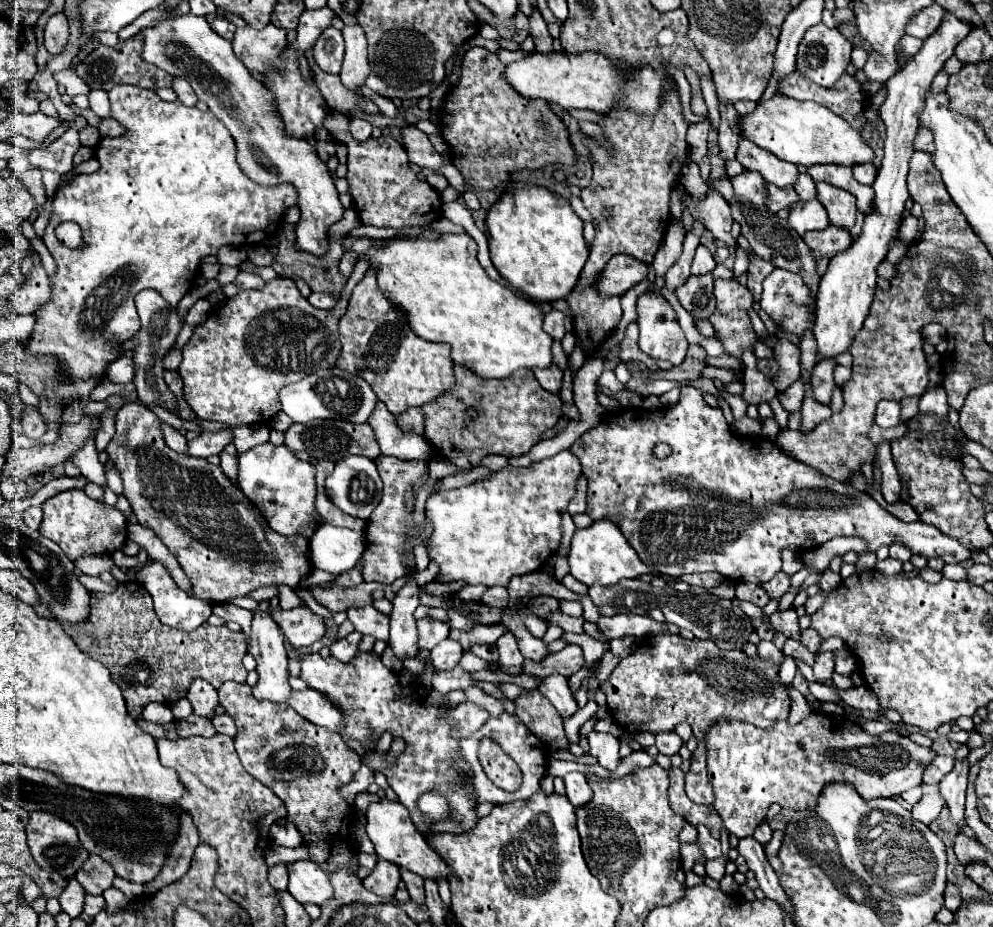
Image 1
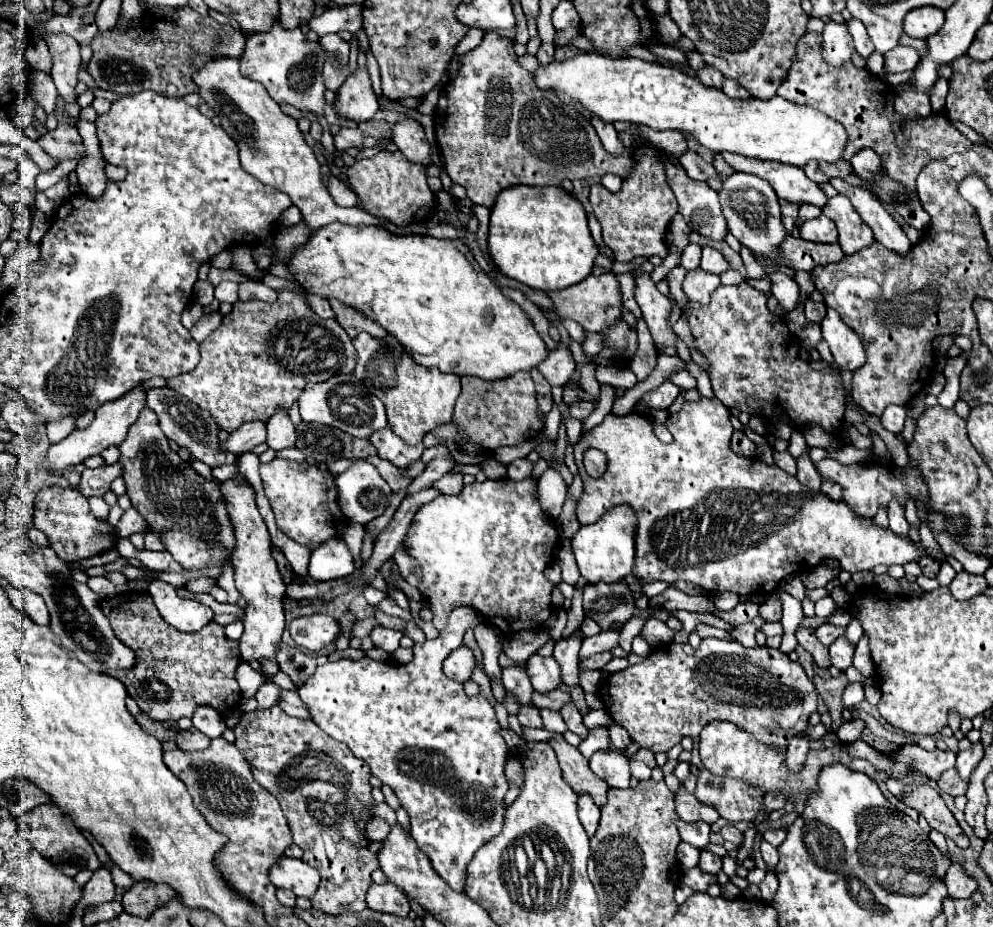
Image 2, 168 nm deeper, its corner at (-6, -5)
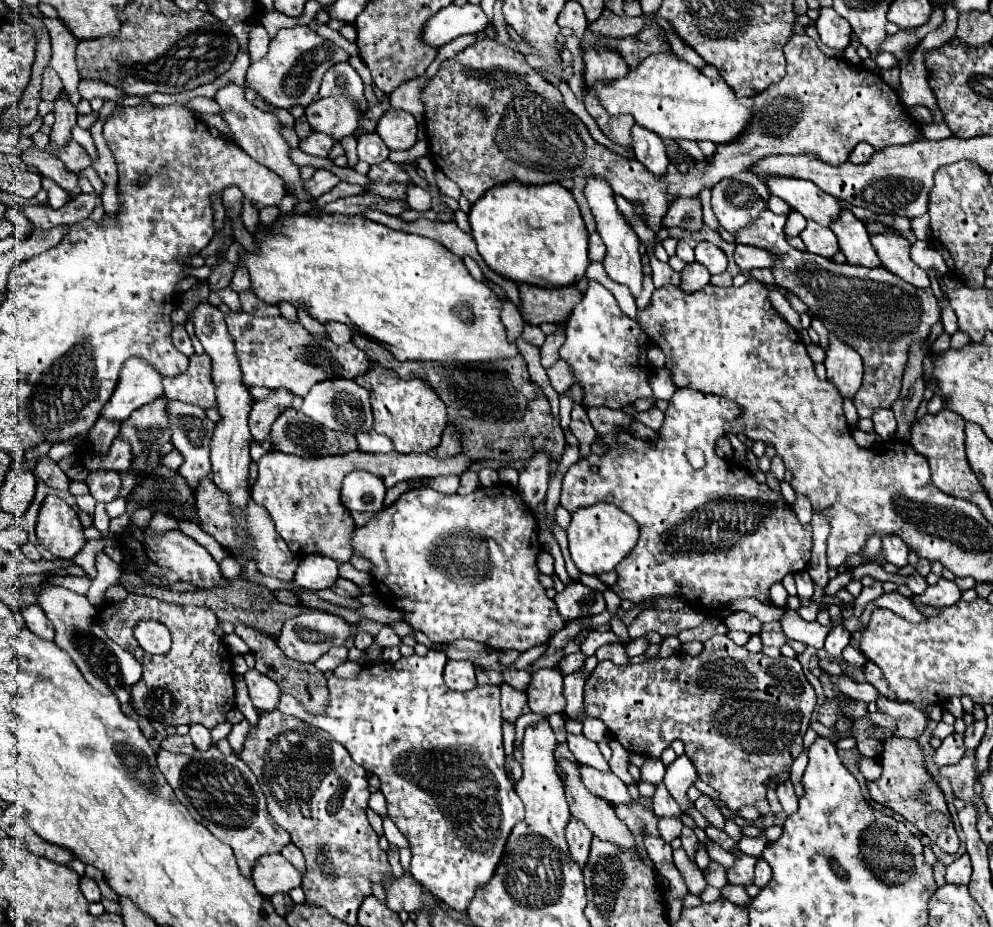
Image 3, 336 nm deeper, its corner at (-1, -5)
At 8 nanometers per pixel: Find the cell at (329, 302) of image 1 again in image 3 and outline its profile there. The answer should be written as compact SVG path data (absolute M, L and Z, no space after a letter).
M328 322L324 324L328 337L336 343L336 345L344 345L344 343L351 342L351 329L339 322Z

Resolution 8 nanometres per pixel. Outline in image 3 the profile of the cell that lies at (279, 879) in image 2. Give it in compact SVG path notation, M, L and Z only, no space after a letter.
M272 853L258 859L252 871L252 881L264 897L272 897L274 893L288 893L300 887L302 875L280 853Z

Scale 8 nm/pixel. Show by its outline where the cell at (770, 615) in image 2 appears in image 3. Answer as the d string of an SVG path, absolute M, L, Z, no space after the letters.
M736 611L728 617L728 627L730 629L738 629L738 631L746 631L750 635L756 635L762 631L762 621L752 617L750 613L746 611Z

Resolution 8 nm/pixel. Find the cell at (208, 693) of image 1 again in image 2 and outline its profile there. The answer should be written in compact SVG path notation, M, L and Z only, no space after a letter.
M197 707L195 715L193 715L193 727L197 727L203 735L207 735L209 739L217 739L223 735L223 731L227 729L223 717L219 715L219 711L215 711L213 707Z

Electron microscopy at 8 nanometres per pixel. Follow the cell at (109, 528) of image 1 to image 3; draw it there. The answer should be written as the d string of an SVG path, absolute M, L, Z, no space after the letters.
M46 495L36 529L40 545L58 559L74 559L86 545L78 513L56 495Z

